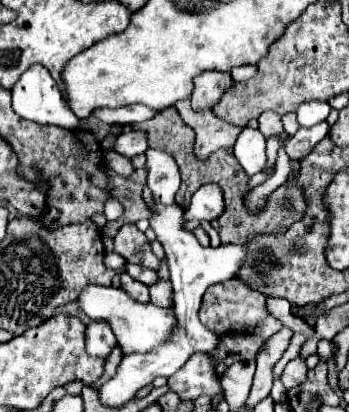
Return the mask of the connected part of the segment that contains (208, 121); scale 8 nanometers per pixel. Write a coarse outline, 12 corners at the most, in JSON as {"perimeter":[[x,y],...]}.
{"perimeter":[[190,100],[174,104],[196,132],[194,154],[208,158],[232,148],[240,126],[222,122],[210,110],[194,112]]}

